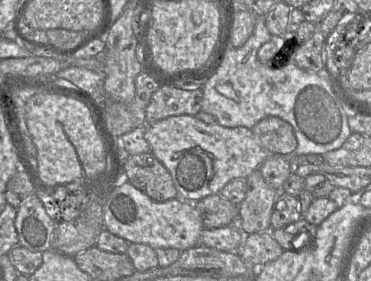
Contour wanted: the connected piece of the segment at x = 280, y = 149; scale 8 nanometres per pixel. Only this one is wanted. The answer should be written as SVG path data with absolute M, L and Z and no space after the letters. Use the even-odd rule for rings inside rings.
M268 116L255 124L251 131L269 154L291 156L295 153L297 139L292 126L285 120Z

